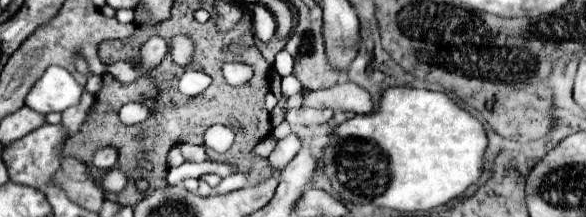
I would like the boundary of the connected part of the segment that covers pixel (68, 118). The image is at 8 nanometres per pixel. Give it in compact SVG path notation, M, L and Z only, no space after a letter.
M85 91L85 95L83 95L83 99L81 99L79 105L70 107L62 112L61 123L67 125L69 131L79 131L79 127L81 127L83 121L87 119L87 113L89 113L89 109L91 109L93 103L94 96L89 95L89 93Z

